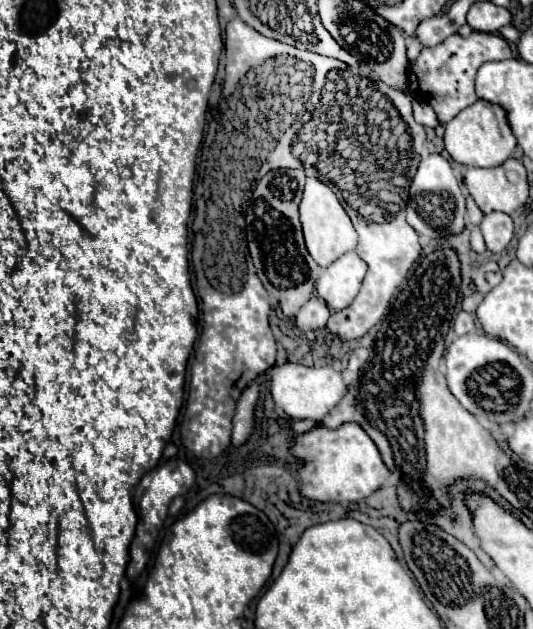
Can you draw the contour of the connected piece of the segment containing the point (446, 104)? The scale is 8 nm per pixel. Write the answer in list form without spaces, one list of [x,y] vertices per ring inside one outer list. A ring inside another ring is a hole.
[[[473,31],[469,37],[461,37],[453,33],[449,39],[439,43],[437,47],[423,49],[415,63],[409,69],[409,91],[419,99],[427,101],[441,123],[451,121],[459,111],[473,105],[477,101],[475,95],[475,73],[485,61],[509,59],[511,47],[499,33],[481,33]]]

